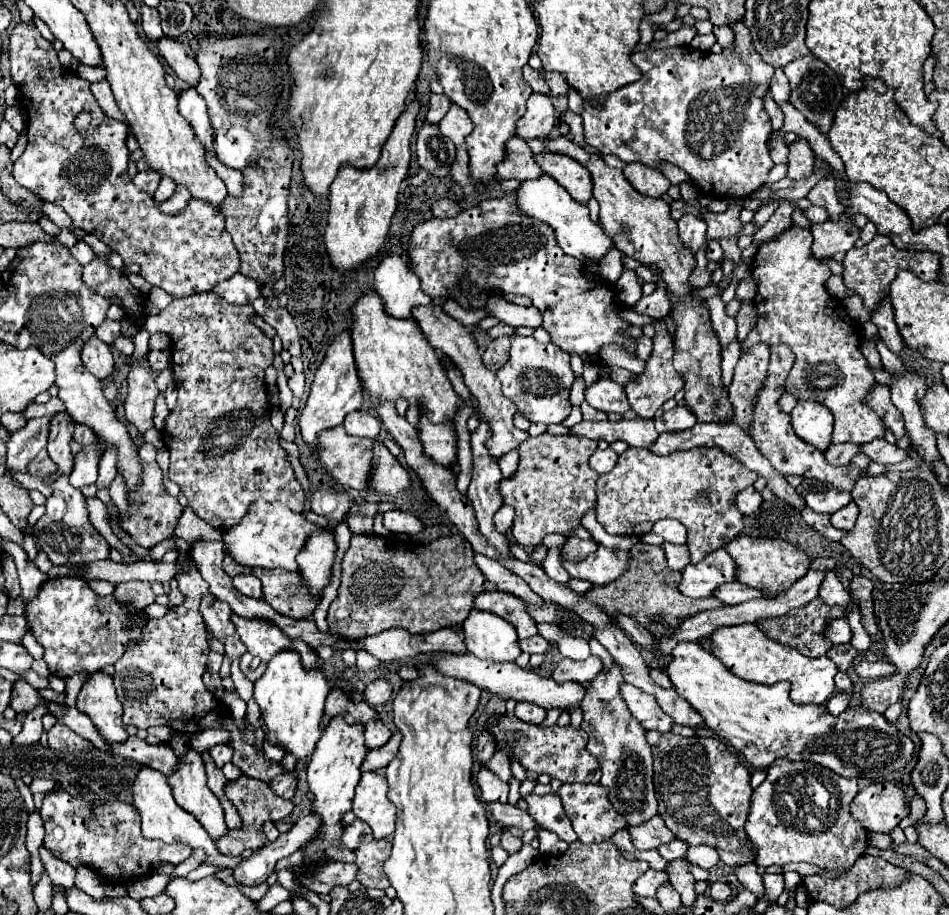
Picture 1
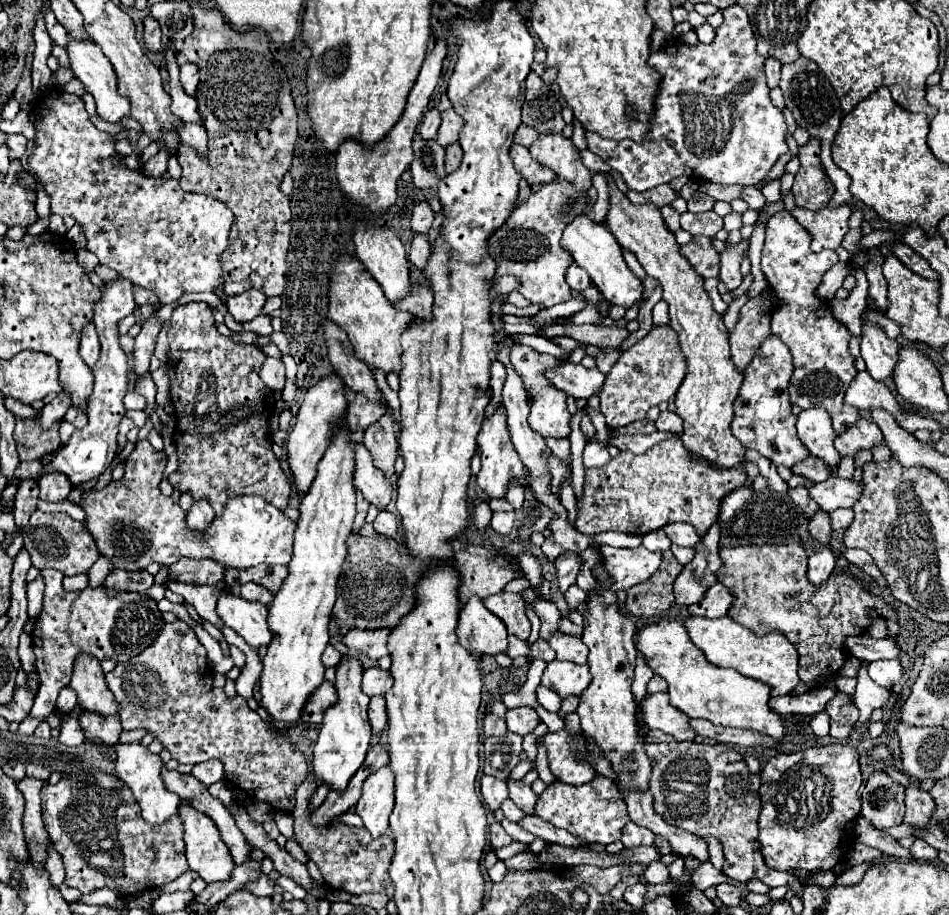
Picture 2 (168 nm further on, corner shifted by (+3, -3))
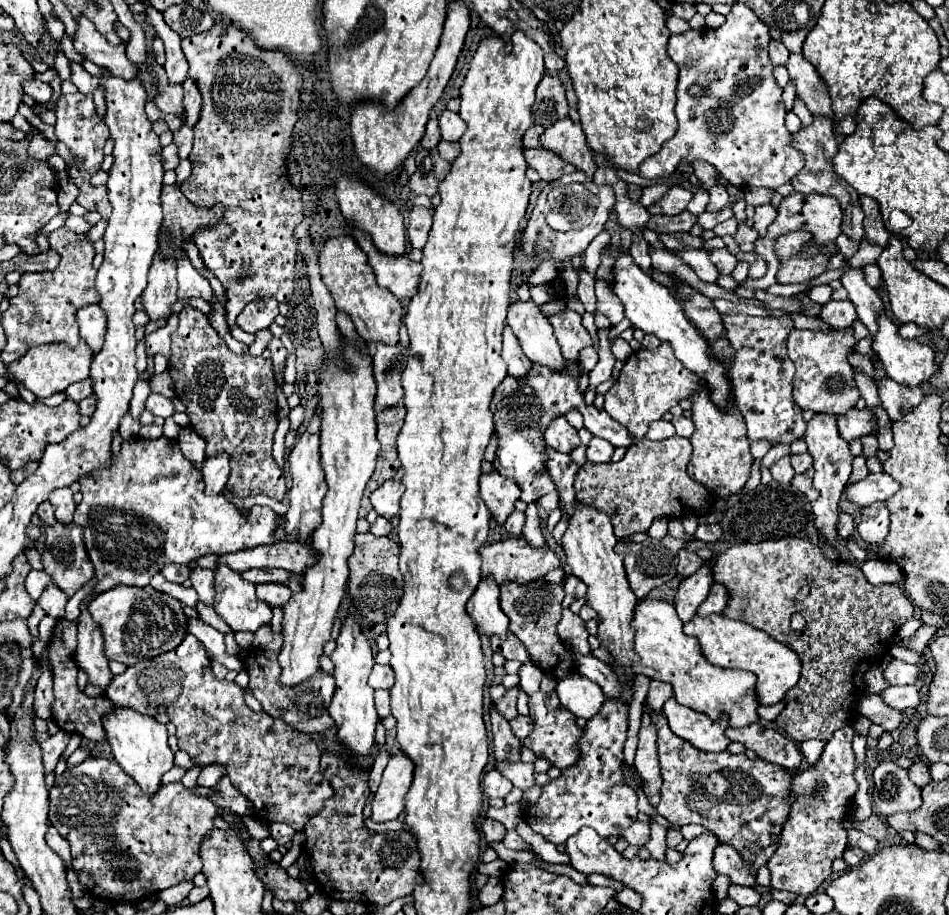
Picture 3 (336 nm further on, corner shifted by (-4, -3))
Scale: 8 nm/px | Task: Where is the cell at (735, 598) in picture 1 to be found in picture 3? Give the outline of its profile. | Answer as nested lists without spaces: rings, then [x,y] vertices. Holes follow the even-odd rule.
[[[712,584],[708,598],[700,604],[698,616],[710,616],[710,614],[720,614],[728,604],[728,592],[722,584]]]

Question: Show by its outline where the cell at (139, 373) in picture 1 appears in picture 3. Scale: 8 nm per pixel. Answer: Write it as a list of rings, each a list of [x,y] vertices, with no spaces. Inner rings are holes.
[[[156,254],[152,270],[148,272],[148,286],[140,296],[144,310],[150,316],[150,322],[166,320],[172,314],[172,304],[178,300],[176,290],[176,262],[162,260]]]

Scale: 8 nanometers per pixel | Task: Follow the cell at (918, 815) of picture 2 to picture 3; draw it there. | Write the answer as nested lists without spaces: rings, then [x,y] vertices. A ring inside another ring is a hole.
[[[914,762],[908,772],[910,772],[910,780],[920,788],[924,788],[924,786],[928,786],[928,782],[932,782],[926,762]]]

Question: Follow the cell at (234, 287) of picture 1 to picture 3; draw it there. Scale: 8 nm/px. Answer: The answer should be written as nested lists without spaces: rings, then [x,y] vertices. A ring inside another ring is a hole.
[[[258,298],[258,302],[250,302],[240,312],[240,318],[236,318],[236,324],[242,326],[244,332],[258,332],[262,328],[268,328],[274,318],[278,316],[278,302],[272,298]]]

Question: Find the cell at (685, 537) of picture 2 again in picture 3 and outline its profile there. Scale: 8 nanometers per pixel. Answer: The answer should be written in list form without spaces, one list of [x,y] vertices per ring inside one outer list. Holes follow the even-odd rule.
[[[698,524],[694,538],[702,540],[702,542],[716,542],[720,538],[720,534],[722,534],[720,524]]]

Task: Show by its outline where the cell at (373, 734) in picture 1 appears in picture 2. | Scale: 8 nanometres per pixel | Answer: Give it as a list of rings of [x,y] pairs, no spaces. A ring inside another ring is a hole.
[[[373,696],[369,702],[369,722],[373,726],[373,732],[383,732],[387,724],[387,712],[385,712],[385,698]]]

